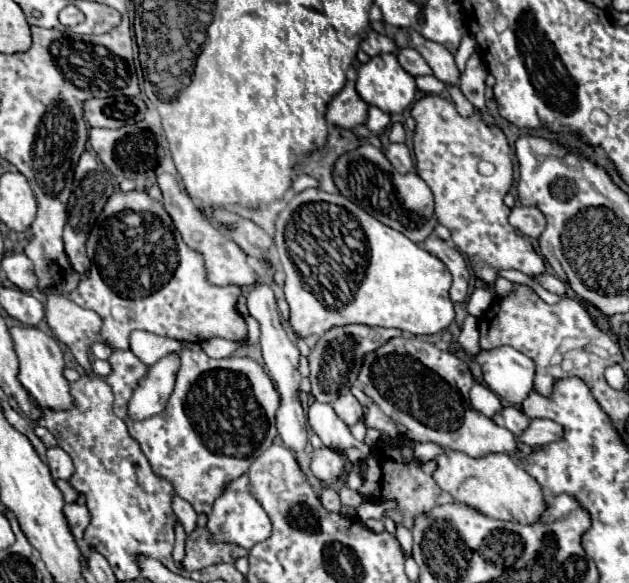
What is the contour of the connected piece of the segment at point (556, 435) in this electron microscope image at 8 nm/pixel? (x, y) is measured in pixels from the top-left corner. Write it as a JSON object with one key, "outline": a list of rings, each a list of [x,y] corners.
{"outline":[[[532,419],[530,425],[518,437],[520,443],[530,447],[542,447],[562,437],[562,427],[550,419]]]}

